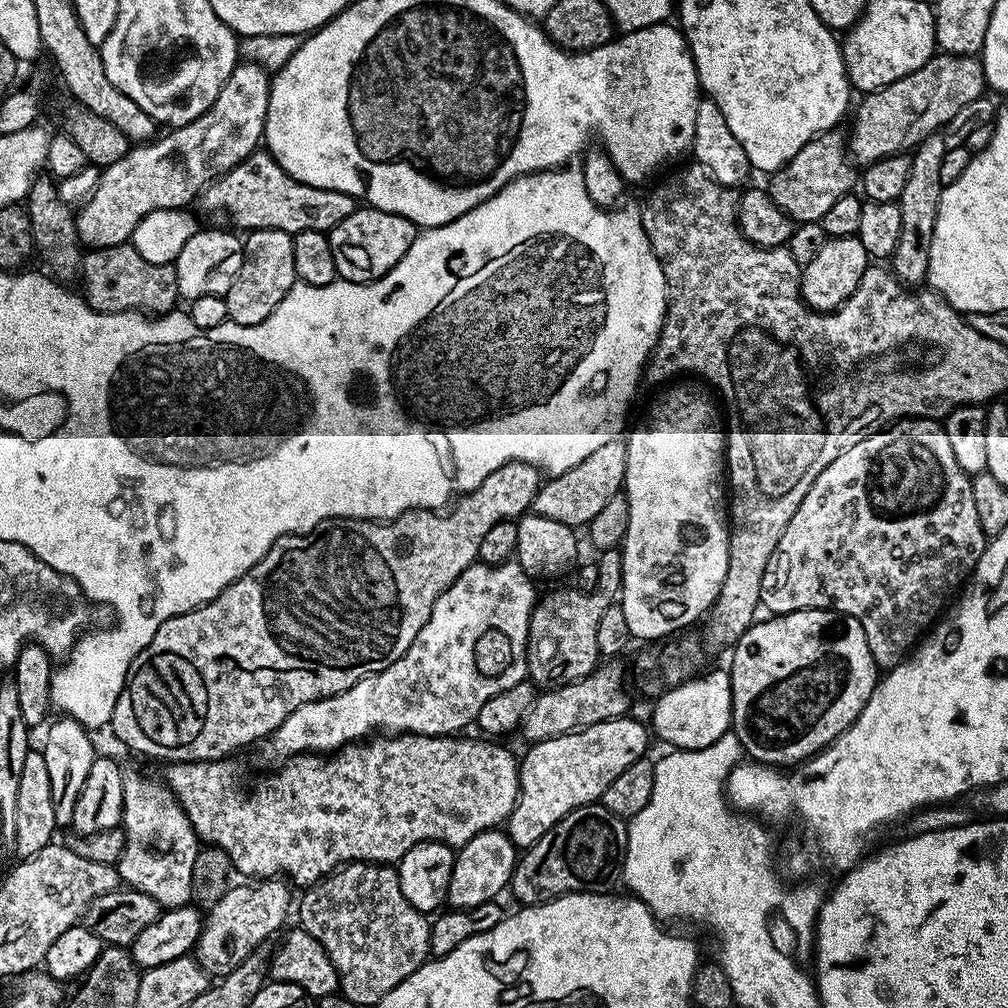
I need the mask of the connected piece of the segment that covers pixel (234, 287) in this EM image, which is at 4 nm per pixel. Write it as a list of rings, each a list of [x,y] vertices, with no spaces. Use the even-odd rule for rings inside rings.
[[[253,228],[244,240],[244,261],[224,297],[228,307],[228,320],[233,324],[254,326],[266,318],[286,298],[288,291],[298,282],[294,270],[293,233],[286,230]]]

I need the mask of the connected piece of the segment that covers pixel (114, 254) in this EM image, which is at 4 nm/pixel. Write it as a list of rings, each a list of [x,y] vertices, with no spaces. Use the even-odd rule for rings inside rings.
[[[131,243],[85,251],[80,261],[79,279],[84,280],[83,299],[95,312],[131,312],[135,310],[145,314],[163,314],[173,311],[177,307],[176,300],[181,299],[175,263],[146,262],[146,258],[142,258],[142,254],[138,254],[138,250],[132,247]]]

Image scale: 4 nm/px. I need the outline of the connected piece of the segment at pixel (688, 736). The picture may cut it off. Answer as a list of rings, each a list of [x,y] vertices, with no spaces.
[[[727,671],[697,675],[682,684],[671,685],[655,697],[652,708],[651,731],[660,740],[672,744],[673,749],[689,752],[702,750],[718,738],[725,736],[732,727],[732,678]]]

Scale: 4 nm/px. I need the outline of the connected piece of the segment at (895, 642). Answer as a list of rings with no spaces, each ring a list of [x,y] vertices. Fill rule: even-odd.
[[[905,418],[872,436],[867,436],[862,442],[858,442],[858,446],[850,446],[850,450],[838,454],[838,458],[834,458],[834,462],[830,462],[830,466],[826,466],[826,470],[818,474],[806,498],[802,498],[802,506],[794,510],[794,518],[790,518],[774,554],[768,559],[766,574],[762,574],[760,602],[765,609],[768,607],[767,611],[772,614],[797,612],[807,608],[826,608],[842,616],[858,618],[868,639],[870,654],[876,660],[877,669],[897,668],[921,643],[925,633],[937,623],[938,617],[945,611],[944,603],[948,599],[949,601],[953,599],[952,591],[956,587],[959,589],[971,577],[976,561],[979,560],[985,547],[986,537],[974,507],[971,479],[955,461],[954,450],[950,447],[950,438],[944,432],[943,423],[935,420]]]

